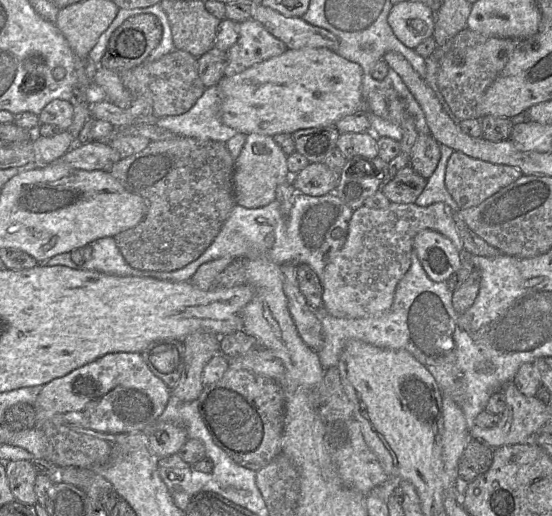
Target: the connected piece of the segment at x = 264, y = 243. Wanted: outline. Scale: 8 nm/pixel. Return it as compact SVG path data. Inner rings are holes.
M295 193L293 195L293 206L288 216L282 214L279 202L276 199L264 207L256 209L245 208L236 204L213 243L202 255L182 269L170 272L139 270L131 267L124 259L113 237L100 238L87 245L93 249L93 258L83 265L75 264L70 253L58 254L39 264L66 266L74 270L91 270L116 276L186 282L191 279L201 265L221 257L229 256L233 259L263 257L280 266L285 263L308 264L321 279L325 266L346 241L348 225L353 212L334 193L321 196Z

